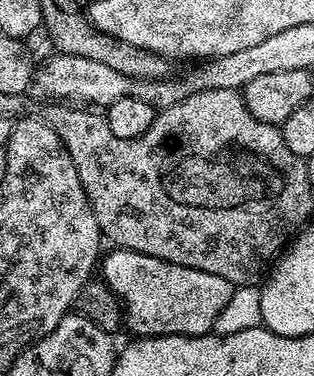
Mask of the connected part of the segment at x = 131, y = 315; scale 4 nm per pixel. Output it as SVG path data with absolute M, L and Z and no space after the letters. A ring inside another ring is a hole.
M117 248L104 253L99 276L123 309L123 324L137 338L207 336L229 302L231 285L223 278ZM113 251L113 252L109 252Z

